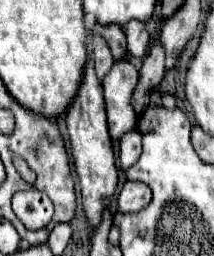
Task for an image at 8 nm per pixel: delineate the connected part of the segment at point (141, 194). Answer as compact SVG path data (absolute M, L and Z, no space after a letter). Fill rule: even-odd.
M126 182L122 192L118 194L118 210L120 212L138 212L152 198L152 190L144 182Z

